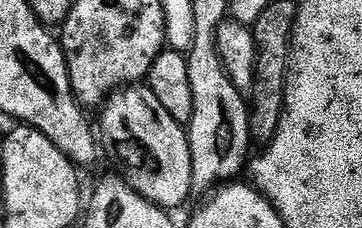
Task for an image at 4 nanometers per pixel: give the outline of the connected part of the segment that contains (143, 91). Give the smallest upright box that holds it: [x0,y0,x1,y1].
[98,85,193,211]

